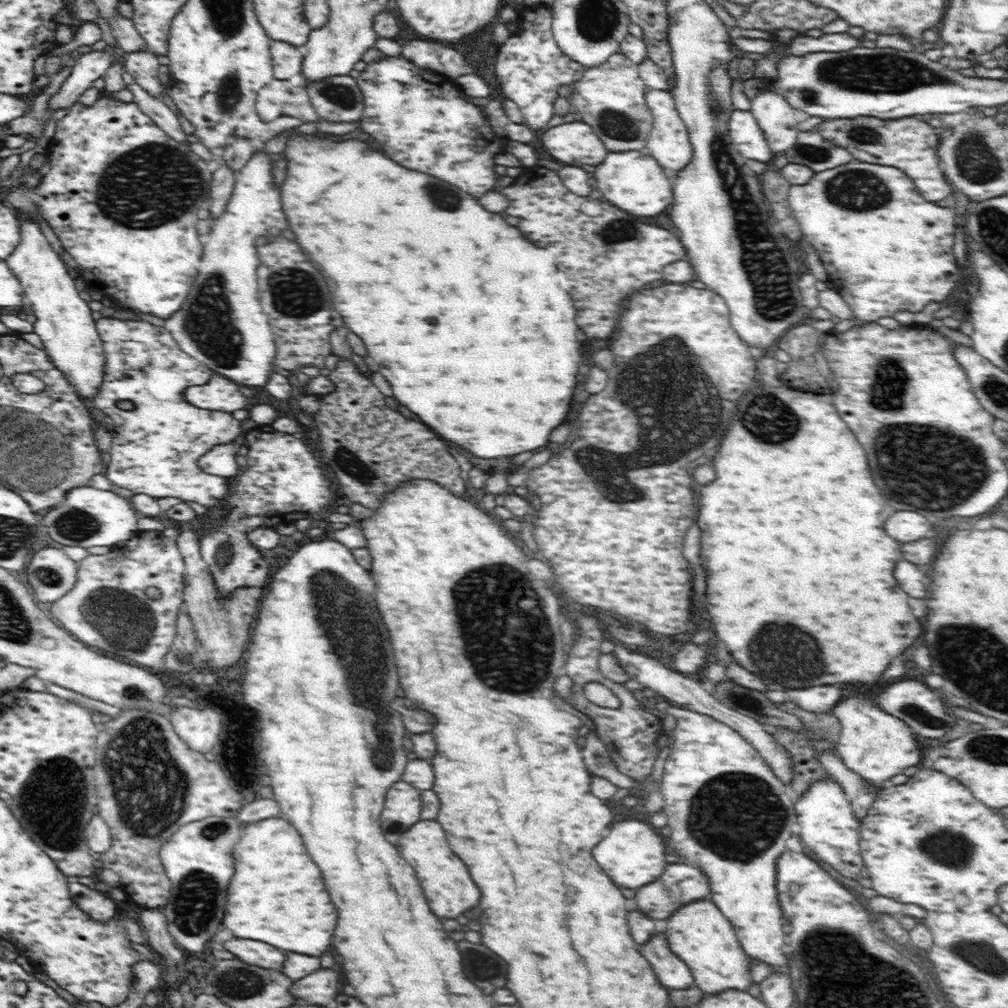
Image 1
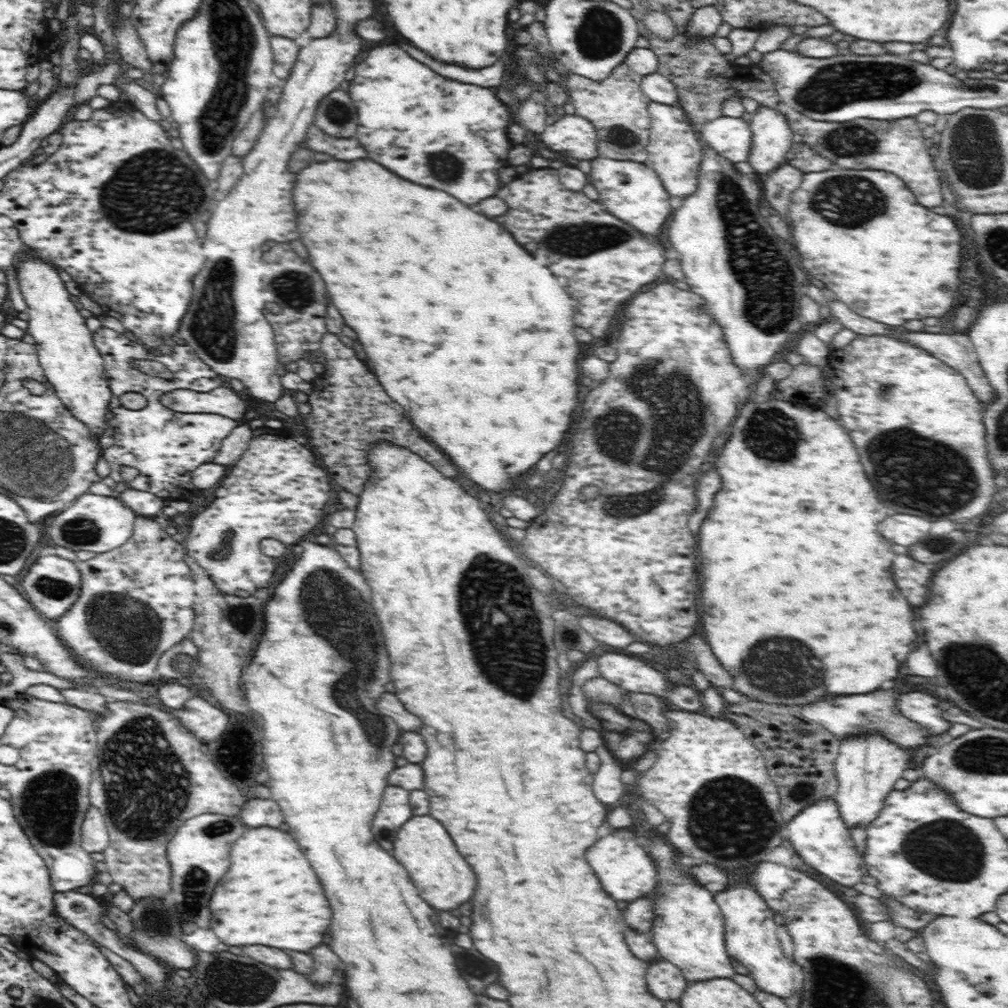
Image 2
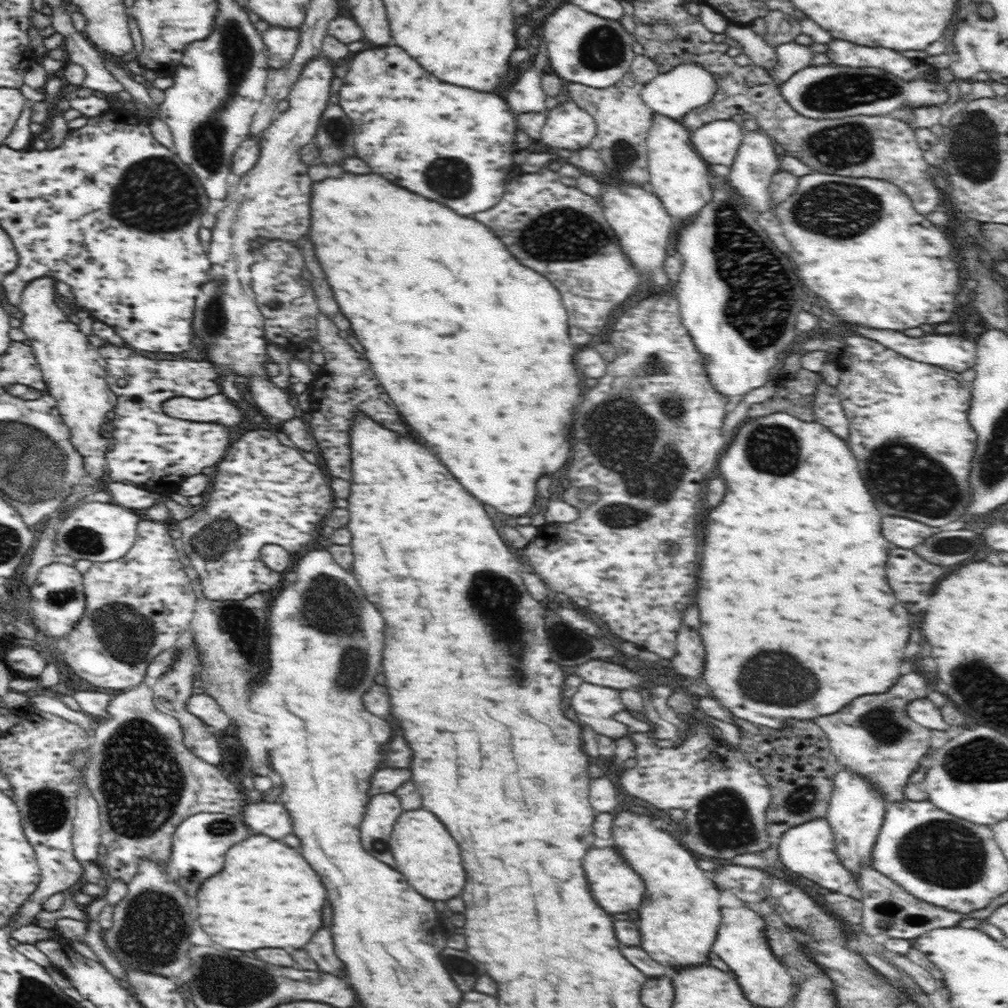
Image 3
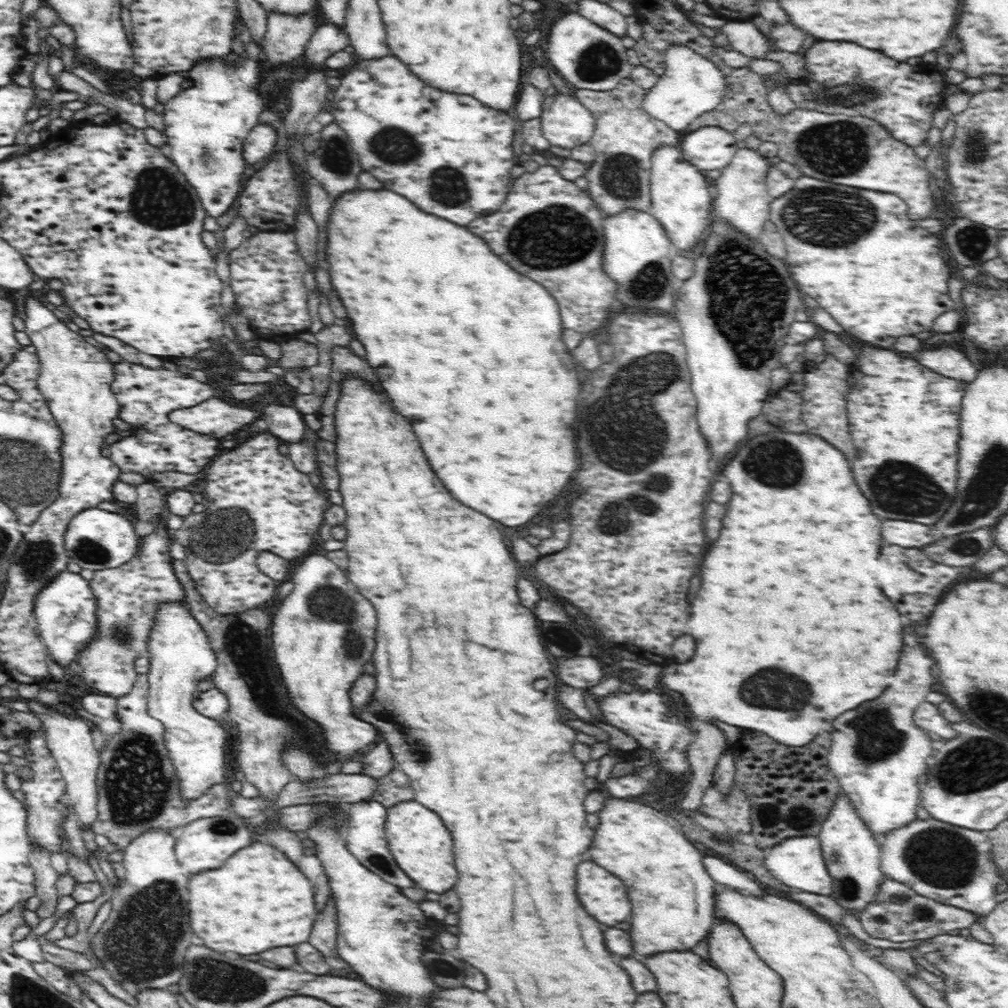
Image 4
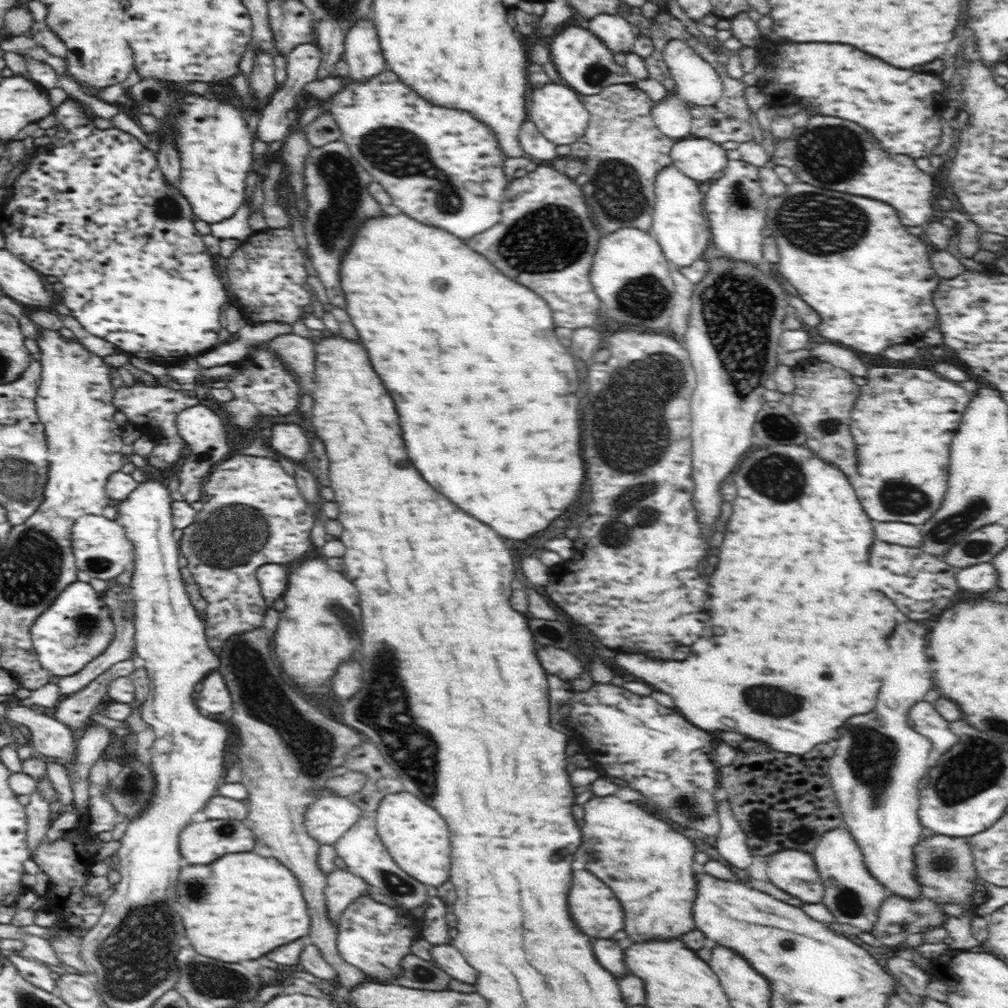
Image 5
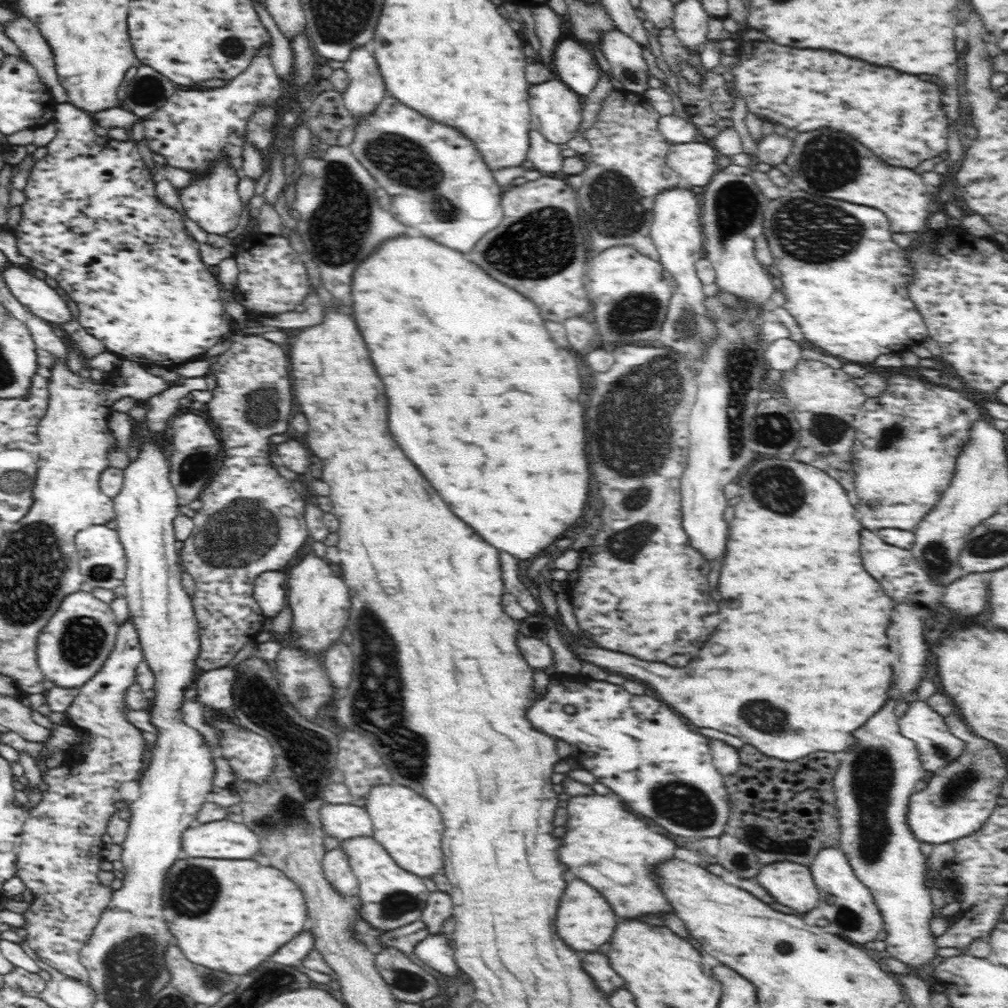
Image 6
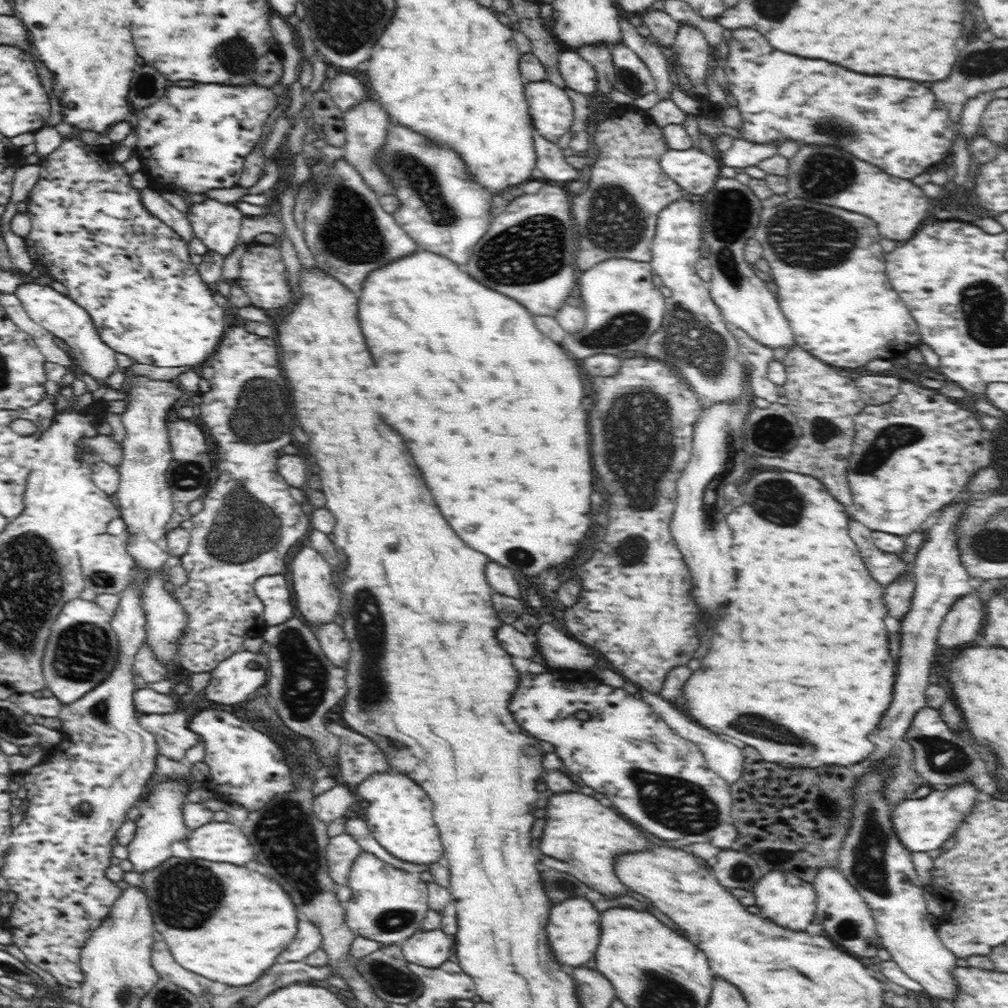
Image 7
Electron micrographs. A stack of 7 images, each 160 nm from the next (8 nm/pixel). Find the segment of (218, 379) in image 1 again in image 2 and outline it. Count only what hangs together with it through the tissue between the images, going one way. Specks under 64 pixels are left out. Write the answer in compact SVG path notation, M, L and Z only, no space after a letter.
M220 386L205 393L187 389L161 396L162 404L178 413L210 413L243 422L246 404L230 387Z

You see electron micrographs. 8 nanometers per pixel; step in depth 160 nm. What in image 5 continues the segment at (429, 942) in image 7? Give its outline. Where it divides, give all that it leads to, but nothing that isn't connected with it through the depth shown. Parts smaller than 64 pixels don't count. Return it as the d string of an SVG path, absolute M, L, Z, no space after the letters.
M452 944L433 945L432 958L438 962L438 966L456 980L466 984L476 984L476 970L468 966L468 962L462 958L462 954Z

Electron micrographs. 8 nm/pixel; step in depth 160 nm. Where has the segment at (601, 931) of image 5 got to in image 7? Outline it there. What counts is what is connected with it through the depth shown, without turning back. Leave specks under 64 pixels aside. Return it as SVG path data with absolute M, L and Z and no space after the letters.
M584 897L567 898L551 905L546 933L560 964L582 966L596 954L601 936L600 914L601 912L594 908L592 902Z

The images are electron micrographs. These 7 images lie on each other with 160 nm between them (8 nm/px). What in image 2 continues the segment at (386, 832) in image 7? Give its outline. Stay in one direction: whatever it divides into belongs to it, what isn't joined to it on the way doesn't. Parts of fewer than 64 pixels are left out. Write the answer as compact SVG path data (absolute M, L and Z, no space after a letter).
M414 815L393 835L394 858L408 870L416 888L432 908L436 910L456 910L474 896L476 878L466 860L458 854L452 838L444 830L440 821L432 816Z

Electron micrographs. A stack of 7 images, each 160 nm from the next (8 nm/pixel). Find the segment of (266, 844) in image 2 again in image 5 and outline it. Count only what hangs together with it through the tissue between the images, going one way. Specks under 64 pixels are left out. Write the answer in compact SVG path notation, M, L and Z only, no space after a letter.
M254 852L230 854L212 862L210 866L184 865L178 874L178 902L182 904L180 918L186 928L186 936L198 954L218 958L224 962L256 960L274 948L294 942L310 932L310 916L300 892L300 884L294 874L276 858L262 858Z

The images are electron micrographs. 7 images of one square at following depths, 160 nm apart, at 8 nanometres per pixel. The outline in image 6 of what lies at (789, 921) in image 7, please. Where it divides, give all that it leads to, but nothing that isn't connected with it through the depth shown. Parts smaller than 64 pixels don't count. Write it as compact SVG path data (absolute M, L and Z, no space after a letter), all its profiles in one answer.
M796 862L764 865L755 879L776 902L794 909L794 914L798 916L816 908L821 900L811 868Z

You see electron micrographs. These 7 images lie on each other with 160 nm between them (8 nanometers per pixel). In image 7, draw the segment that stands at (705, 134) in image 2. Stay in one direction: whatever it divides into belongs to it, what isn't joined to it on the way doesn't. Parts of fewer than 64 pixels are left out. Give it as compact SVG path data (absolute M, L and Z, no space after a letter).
M694 147L686 150L669 148L660 158L660 166L684 192L699 196L714 186L721 169L716 158Z

